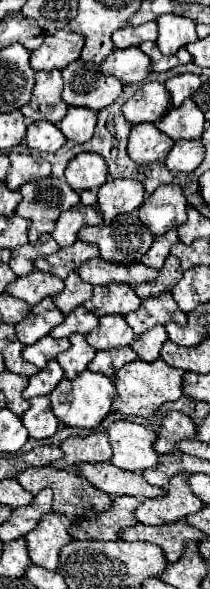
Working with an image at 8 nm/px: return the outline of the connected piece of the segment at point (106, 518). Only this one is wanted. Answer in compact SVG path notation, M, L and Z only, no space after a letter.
M114 497L114 507L102 513L94 521L82 521L70 529L70 535L78 541L118 541L120 533L126 527L134 527L138 523L134 519L134 511L138 507L136 497Z

